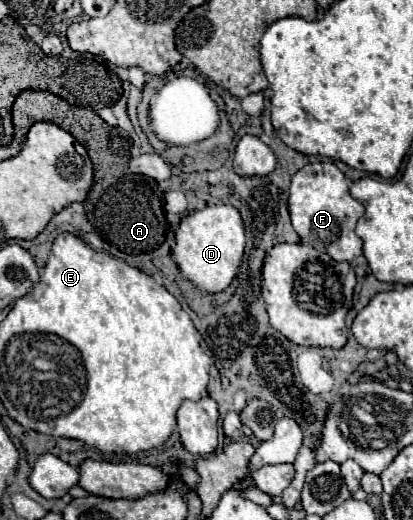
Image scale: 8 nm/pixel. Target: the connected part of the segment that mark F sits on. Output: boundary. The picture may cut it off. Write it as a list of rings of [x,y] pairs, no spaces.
[[[330,160],[306,164],[296,172],[290,184],[288,210],[292,216],[292,226],[304,244],[330,254],[338,262],[352,262],[362,256],[362,238],[356,236],[354,228],[358,218],[364,216],[364,208],[348,192],[350,180],[338,170]]]

